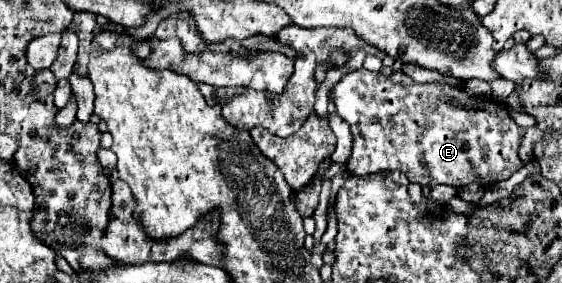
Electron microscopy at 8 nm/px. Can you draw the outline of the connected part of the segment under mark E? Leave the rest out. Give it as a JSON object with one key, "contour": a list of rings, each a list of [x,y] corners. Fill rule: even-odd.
{"contour":[[[363,68],[343,76],[333,86],[331,96],[335,98],[337,114],[353,132],[353,154],[347,166],[357,176],[377,170],[401,170],[409,182],[417,182],[421,186],[449,184],[453,188],[463,188],[471,182],[491,186],[507,180],[513,172],[523,168],[523,160],[517,150],[525,136],[525,128],[517,126],[507,114],[507,106],[493,98],[471,98],[465,90],[447,84],[401,84],[401,72],[385,76]]]}

